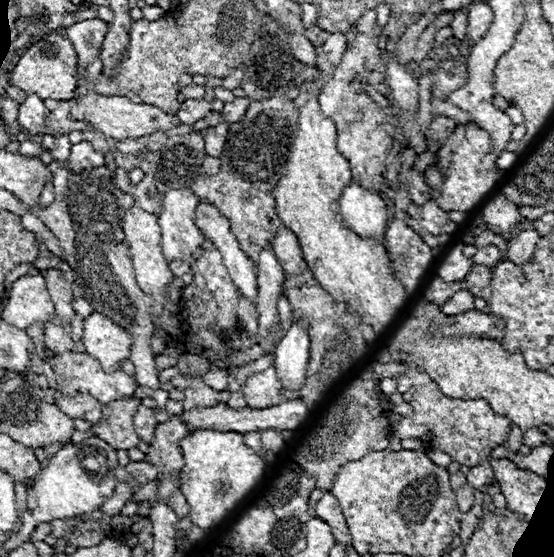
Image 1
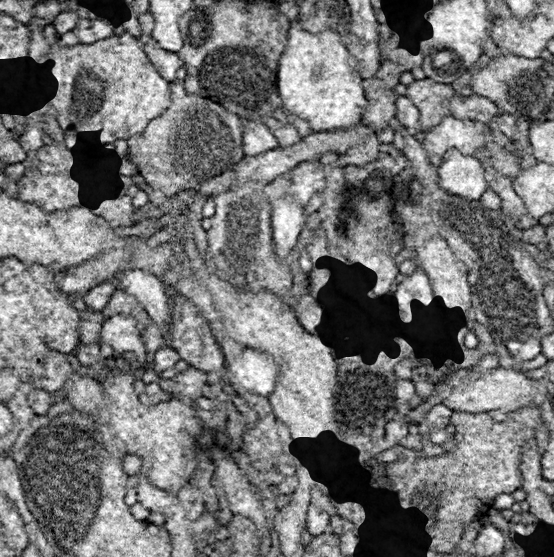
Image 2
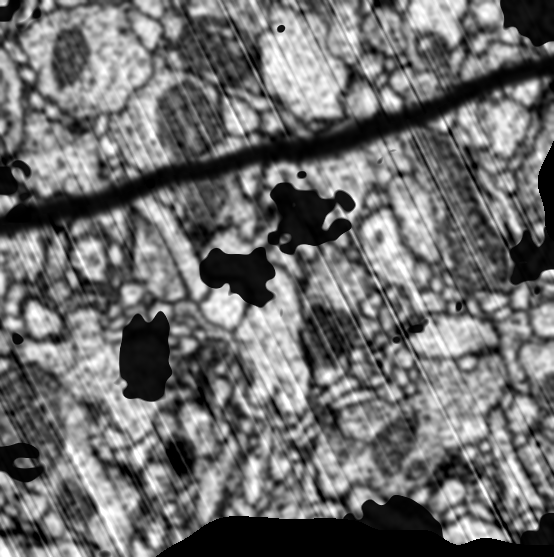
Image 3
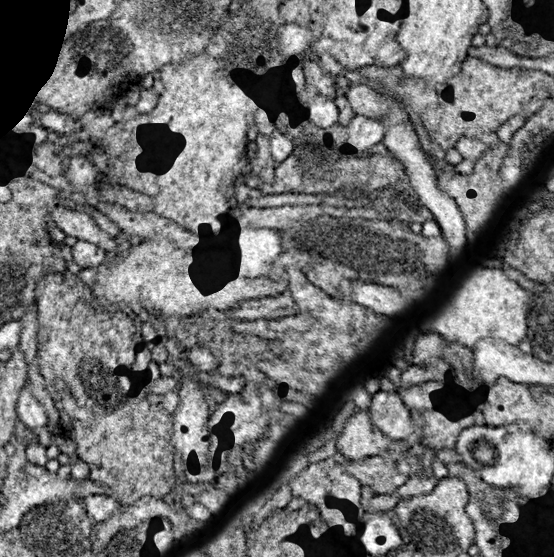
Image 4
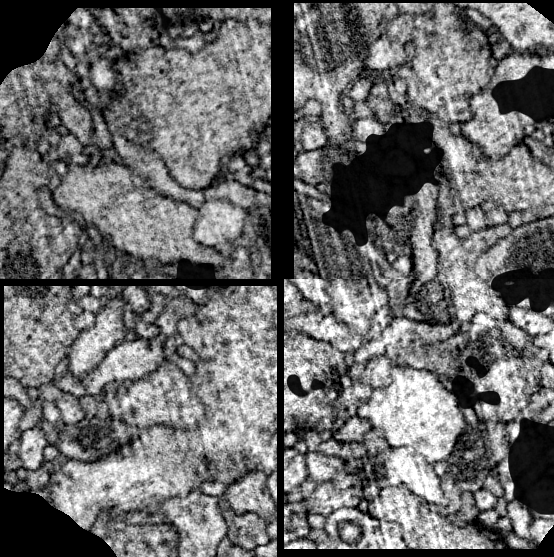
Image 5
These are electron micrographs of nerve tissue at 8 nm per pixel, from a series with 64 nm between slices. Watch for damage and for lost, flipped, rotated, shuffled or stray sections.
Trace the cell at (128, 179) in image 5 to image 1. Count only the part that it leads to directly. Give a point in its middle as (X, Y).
(348, 266)

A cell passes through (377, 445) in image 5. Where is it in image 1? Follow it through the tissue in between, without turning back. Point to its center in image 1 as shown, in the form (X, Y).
(144, 471)

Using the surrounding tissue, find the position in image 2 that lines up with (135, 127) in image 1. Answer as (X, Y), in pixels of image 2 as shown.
(486, 387)

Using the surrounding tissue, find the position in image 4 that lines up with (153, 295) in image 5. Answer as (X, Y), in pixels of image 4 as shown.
(218, 347)

